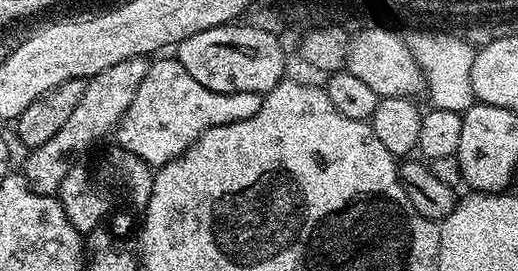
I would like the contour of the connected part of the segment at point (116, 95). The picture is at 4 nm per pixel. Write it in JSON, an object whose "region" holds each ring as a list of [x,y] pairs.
{"region":[[[148,57],[122,59],[122,63],[114,63],[114,67],[106,67],[106,71],[98,71],[98,75],[87,78],[82,99],[78,99],[78,107],[74,107],[74,115],[62,123],[54,139],[46,139],[46,143],[27,154],[29,157],[24,161],[22,176],[36,192],[55,194],[68,169],[74,164],[72,152],[86,152],[95,141],[102,140],[107,133],[109,136],[115,130],[130,103],[134,103],[134,95],[138,95],[138,87],[142,87],[142,79],[146,79],[149,64]]]}

